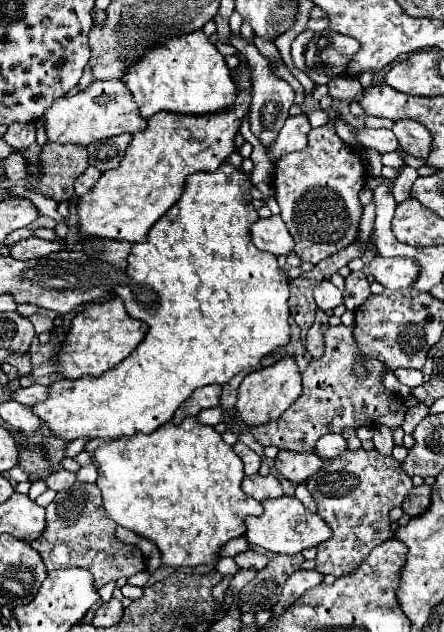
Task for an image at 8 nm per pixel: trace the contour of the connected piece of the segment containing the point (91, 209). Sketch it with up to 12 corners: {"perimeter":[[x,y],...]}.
{"perimeter":[[249,111],[155,113],[79,197],[79,241],[143,243],[187,175],[215,171]]}

